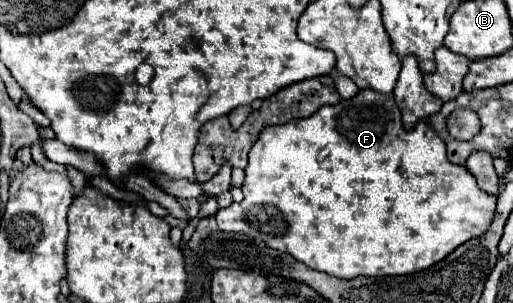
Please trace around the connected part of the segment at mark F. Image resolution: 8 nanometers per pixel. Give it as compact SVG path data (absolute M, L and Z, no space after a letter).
M370 89L360 91L356 97L340 101L338 105L320 107L314 115L310 115L310 119L294 119L294 121L284 123L284 125L266 127L260 133L254 147L250 149L250 159L248 159L244 173L246 173L246 179L242 185L244 199L240 203L232 203L224 209L218 209L218 213L214 215L218 221L218 229L228 231L228 233L244 233L248 237L258 237L268 247L282 251L282 253L290 253L294 259L306 263L308 267L312 267L316 271L324 271L324 273L334 275L334 277L340 277L340 279L354 279L358 275L366 275L366 277L408 275L408 273L414 273L420 269L428 269L430 265L442 261L458 245L466 243L472 237L480 237L488 229L492 215L494 215L494 207L496 207L496 197L486 195L476 185L474 175L470 175L470 171L466 167L460 167L460 165L454 165L448 161L446 145L426 125L426 121L420 121L414 125L414 129L406 131L402 127L400 109L396 107L394 97L382 95L382 93L376 93Z

